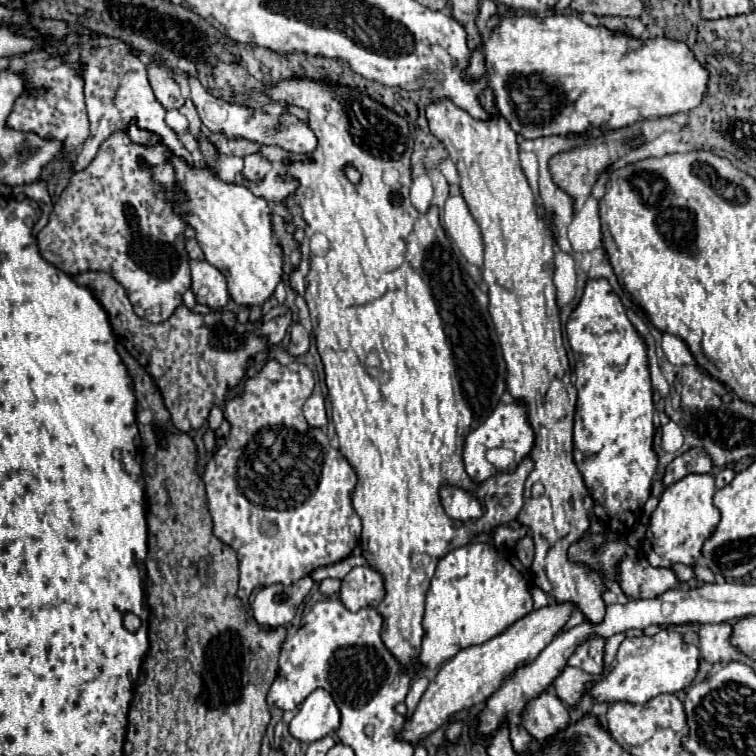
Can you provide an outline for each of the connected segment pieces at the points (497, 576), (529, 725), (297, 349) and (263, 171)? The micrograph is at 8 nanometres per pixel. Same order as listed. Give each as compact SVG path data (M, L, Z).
M480 542L456 548L438 562L426 594L420 660L426 668L436 668L458 650L494 638L532 610L530 572L514 552L496 550L494 546Z
M542 692L532 698L522 710L522 726L538 740L540 744L554 732L570 724L568 710L564 702L554 692Z
M300 322L292 324L292 330L290 330L290 334L292 334L292 342L288 344L288 352L290 352L292 356L300 356L300 354L308 352L310 334L306 332L306 328L304 328Z
M258 152L248 154L244 158L244 162L246 162L244 164L244 176L248 180L262 180L268 174L268 170L272 168L272 164L262 154L258 154Z

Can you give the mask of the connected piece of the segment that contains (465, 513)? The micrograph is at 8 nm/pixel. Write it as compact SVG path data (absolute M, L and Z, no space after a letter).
M444 486L440 492L440 498L442 498L442 506L446 514L454 520L466 522L470 519L478 519L483 515L480 502L470 492L464 492L456 486Z

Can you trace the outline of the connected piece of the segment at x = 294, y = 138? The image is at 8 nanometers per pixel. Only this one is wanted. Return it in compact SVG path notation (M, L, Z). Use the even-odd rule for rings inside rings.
M188 78L190 82L190 98L196 104L196 110L200 114L202 124L210 130L210 132L218 132L226 138L244 138L250 142L258 142L258 144L266 144L266 146L278 146L282 150L288 152L296 152L296 154L312 154L316 150L316 134L310 130L308 122L296 118L292 112L280 112L280 114L270 114L262 108L248 108L236 102L226 102L222 98L214 98L212 94L208 94L202 84L196 78Z

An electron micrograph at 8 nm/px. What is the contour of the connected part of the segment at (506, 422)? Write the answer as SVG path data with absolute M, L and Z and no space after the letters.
M500 402L496 406L496 410L488 416L488 420L466 436L466 442L464 442L466 472L474 482L484 482L486 478L490 478L498 472L486 460L486 456L484 456L486 450L490 450L490 448L512 448L516 452L516 462L522 462L530 454L532 444L534 444L534 432L532 432L532 426L528 424L528 406L524 402L512 402L512 404Z

